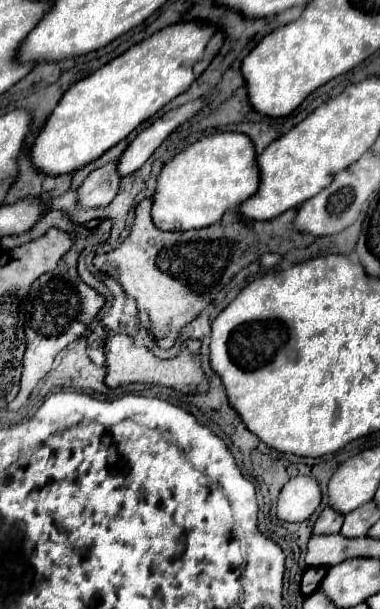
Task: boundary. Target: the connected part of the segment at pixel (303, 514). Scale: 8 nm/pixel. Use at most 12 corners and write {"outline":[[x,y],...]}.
{"outline":[[291,478],[277,518],[303,522],[321,504],[315,478]]}

